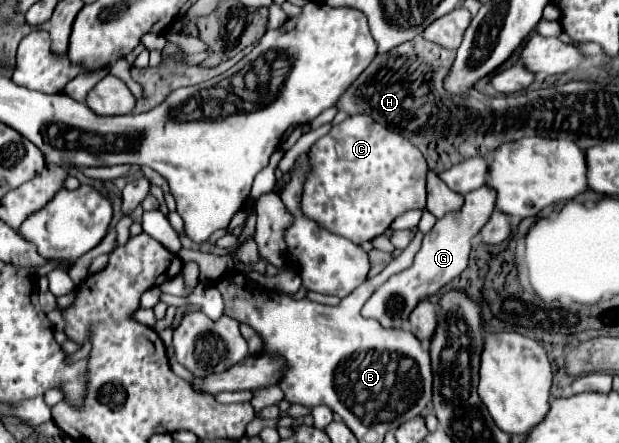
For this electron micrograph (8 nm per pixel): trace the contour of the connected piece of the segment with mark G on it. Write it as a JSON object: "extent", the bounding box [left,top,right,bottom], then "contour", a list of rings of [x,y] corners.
{"extent":[361,187,495,329],"contour":[[[481,187],[463,195],[465,201],[461,209],[445,215],[441,221],[437,219],[435,227],[423,235],[423,245],[417,251],[413,265],[395,273],[379,289],[375,289],[375,293],[367,299],[361,313],[365,317],[377,319],[381,327],[405,329],[413,307],[417,307],[421,299],[431,299],[433,295],[439,293],[441,287],[445,287],[447,283],[451,283],[455,277],[459,277],[465,271],[469,251],[471,251],[471,239],[481,231],[485,221],[489,221],[489,215],[495,211],[493,195],[495,195],[493,189],[489,187]]]}

